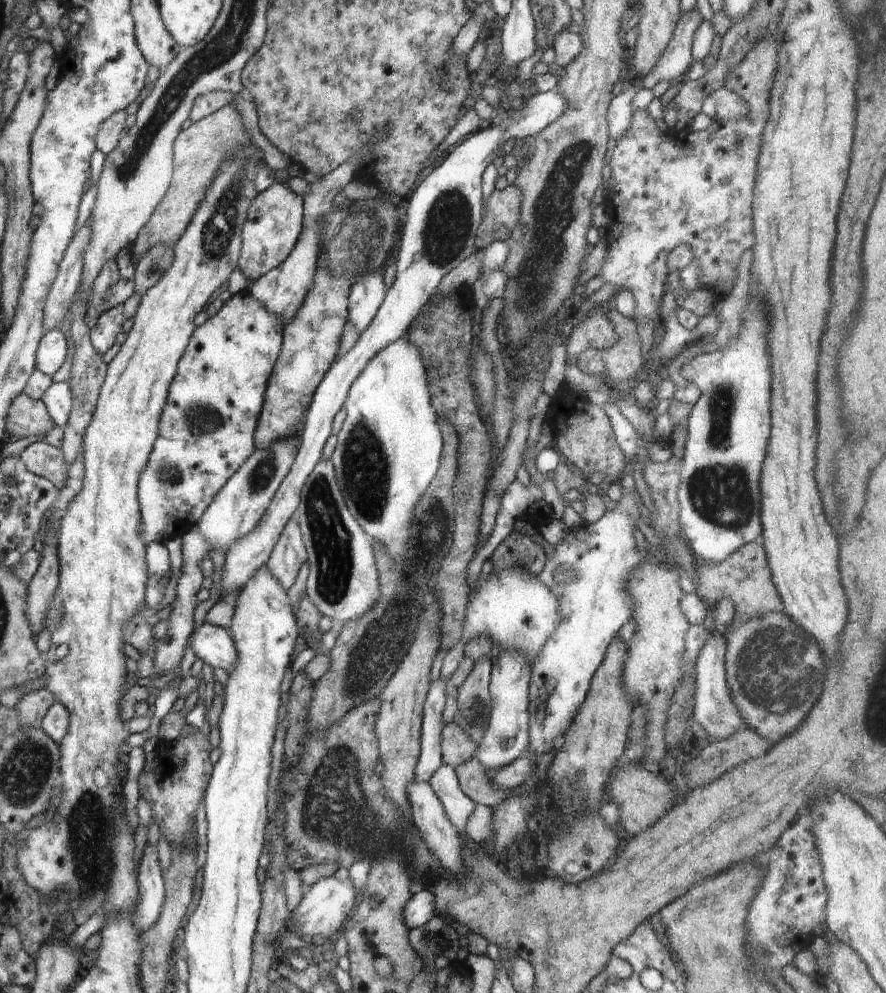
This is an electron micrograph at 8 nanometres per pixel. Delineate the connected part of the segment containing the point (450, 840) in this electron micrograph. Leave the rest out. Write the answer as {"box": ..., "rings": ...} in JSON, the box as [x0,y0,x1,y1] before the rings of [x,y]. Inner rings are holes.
{"box":[406,780,464,878],"rings":[[[412,780],[406,794],[408,794],[408,802],[410,802],[411,820],[420,832],[420,836],[422,836],[428,850],[436,856],[435,860],[438,860],[446,870],[450,870],[454,876],[462,878],[462,872],[464,872],[462,838],[458,830],[452,826],[440,798],[434,794],[429,782],[418,782],[416,780]]]}

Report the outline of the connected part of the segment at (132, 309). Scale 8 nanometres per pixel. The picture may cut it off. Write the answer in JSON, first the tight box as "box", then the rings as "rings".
{"box":[89,294,140,355],"rings":[[[133,294],[123,303],[114,308],[110,308],[98,318],[98,324],[89,330],[91,345],[96,352],[104,355],[116,342],[118,332],[122,331],[122,326],[128,318],[134,318],[138,306],[140,306],[140,294]]]}

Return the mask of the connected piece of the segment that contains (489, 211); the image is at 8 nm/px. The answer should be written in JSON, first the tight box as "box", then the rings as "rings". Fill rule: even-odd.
{"box":[474,185,522,249],"rings":[[[508,185],[504,190],[494,189],[484,210],[484,216],[478,226],[474,244],[478,249],[484,249],[494,241],[506,241],[512,230],[520,222],[520,206],[522,204],[522,190],[514,185]]]}

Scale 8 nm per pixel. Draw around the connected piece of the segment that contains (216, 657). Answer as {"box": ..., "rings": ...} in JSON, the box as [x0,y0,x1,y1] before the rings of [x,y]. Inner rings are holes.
{"box":[191,622,238,672],"rings":[[[204,622],[193,631],[191,648],[196,657],[213,669],[222,668],[230,672],[238,660],[238,654],[228,629]]]}

